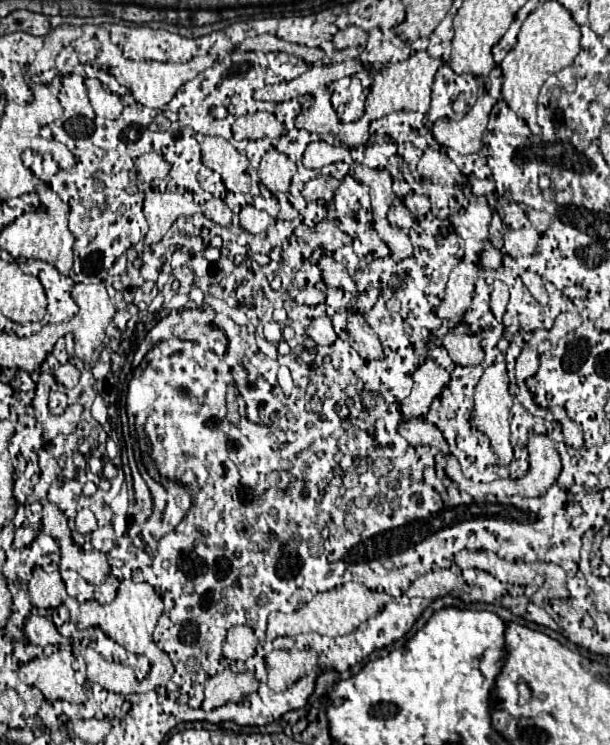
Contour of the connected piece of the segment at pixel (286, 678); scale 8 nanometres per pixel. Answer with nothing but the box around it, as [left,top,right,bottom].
[264,650,318,692]

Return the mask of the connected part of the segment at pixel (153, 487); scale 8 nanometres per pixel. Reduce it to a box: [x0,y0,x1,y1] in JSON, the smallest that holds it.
[148,478,166,512]

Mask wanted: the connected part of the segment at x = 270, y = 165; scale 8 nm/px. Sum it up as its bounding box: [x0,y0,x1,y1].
[257,128,318,218]

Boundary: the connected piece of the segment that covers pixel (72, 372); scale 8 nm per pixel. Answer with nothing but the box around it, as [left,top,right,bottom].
[54,363,80,388]

